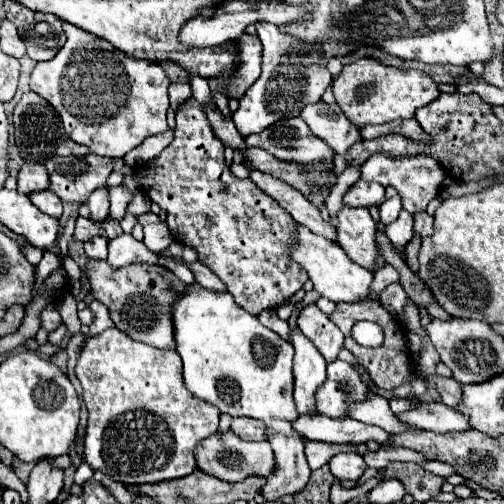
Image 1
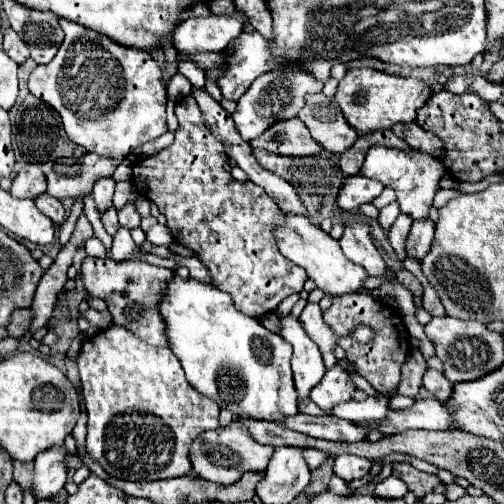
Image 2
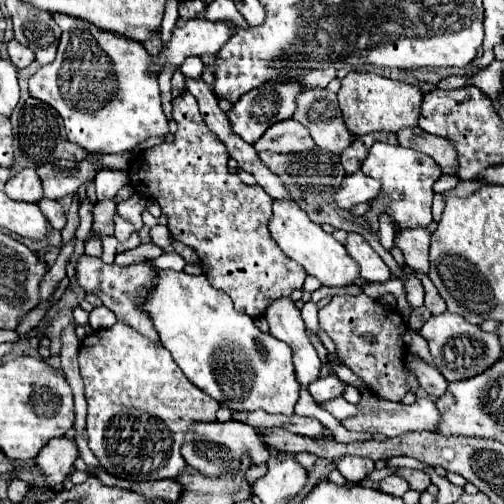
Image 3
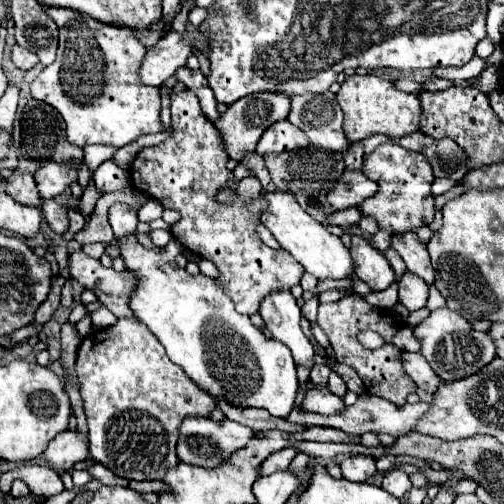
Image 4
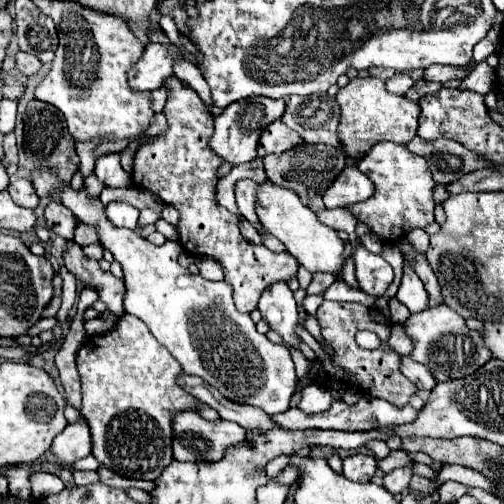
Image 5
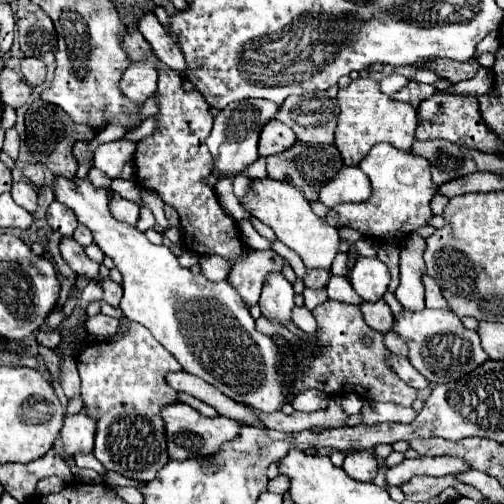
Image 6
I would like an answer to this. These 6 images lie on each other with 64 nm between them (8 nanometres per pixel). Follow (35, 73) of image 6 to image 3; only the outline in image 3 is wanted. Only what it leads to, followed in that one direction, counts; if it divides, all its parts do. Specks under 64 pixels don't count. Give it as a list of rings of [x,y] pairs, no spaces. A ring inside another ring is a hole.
[[[12,38],[6,46],[8,46],[8,56],[10,56],[10,60],[12,60],[14,66],[26,68],[34,60],[34,52],[30,48],[22,46],[16,38]]]

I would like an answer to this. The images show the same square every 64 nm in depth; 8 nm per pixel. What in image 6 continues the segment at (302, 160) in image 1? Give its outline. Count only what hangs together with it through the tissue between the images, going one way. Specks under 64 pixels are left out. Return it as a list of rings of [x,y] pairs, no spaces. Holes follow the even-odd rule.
[[[270,120],[260,132],[258,152],[260,156],[270,156],[292,148],[292,144],[296,144],[296,134],[278,120]]]

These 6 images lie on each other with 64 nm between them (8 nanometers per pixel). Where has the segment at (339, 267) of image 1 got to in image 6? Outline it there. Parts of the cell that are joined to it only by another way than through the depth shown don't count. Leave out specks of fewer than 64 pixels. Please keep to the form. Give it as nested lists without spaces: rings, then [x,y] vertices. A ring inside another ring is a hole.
[[[272,178],[264,180],[252,180],[252,190],[244,198],[250,212],[264,224],[268,224],[276,238],[284,242],[288,248],[292,248],[304,262],[306,268],[324,268],[330,270],[338,248],[340,248],[340,236],[338,230],[328,226],[324,220],[320,220],[312,208],[310,202],[302,196],[300,190],[296,190],[288,182],[278,182]]]

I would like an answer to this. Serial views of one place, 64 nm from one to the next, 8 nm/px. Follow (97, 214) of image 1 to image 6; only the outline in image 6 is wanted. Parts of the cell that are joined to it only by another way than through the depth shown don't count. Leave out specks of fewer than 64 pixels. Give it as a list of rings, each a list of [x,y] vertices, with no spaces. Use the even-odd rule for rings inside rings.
[[[116,140],[116,142],[108,142],[96,148],[94,152],[94,166],[106,174],[110,180],[120,178],[122,166],[132,160],[136,150],[134,142],[126,142],[126,140]]]

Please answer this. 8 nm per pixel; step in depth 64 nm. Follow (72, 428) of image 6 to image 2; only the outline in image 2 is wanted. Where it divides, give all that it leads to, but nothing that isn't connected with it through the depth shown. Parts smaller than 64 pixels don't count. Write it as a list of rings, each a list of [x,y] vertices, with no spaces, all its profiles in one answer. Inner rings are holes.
[[[62,446],[62,448],[50,448],[48,452],[36,456],[34,480],[32,480],[32,490],[36,500],[48,500],[64,488],[66,466],[62,460],[66,454],[68,450]]]

